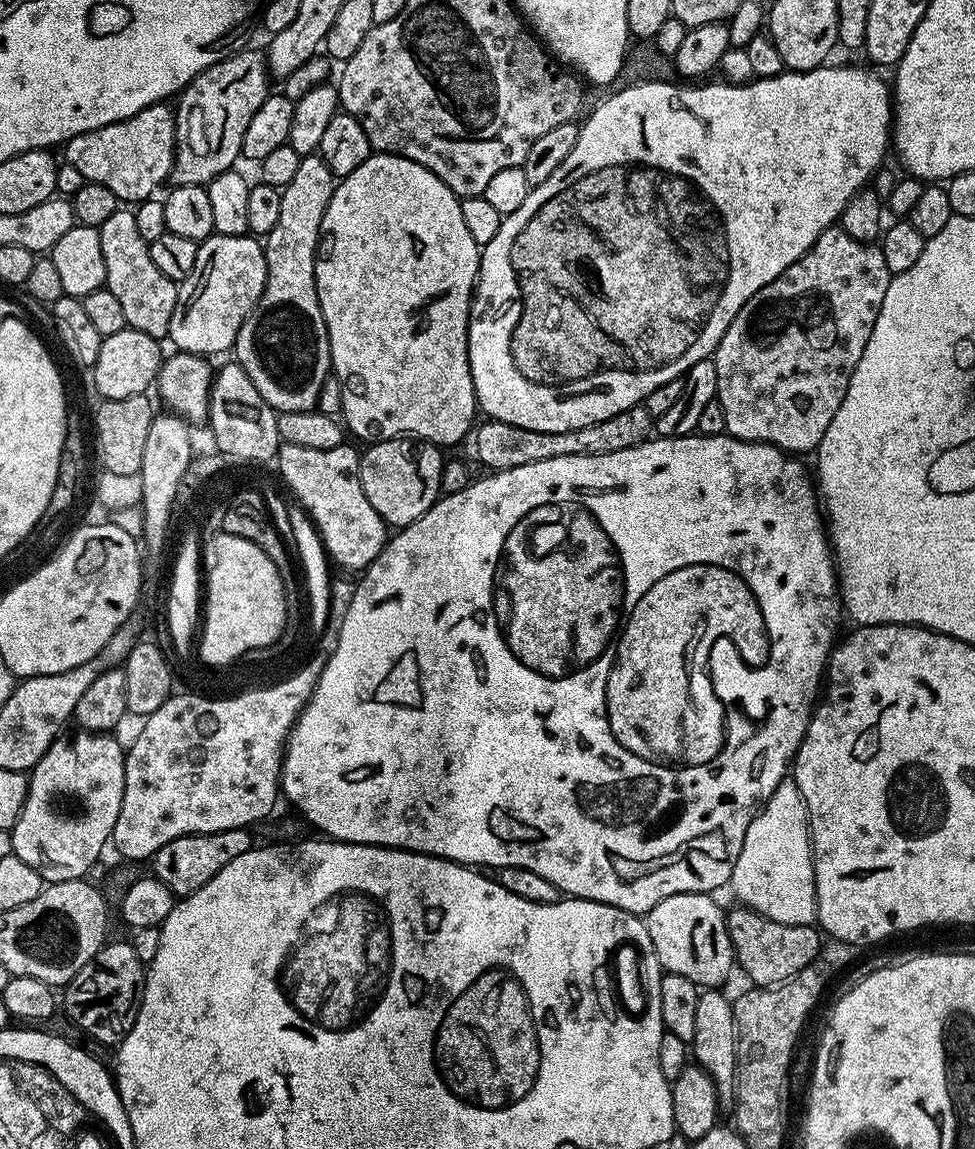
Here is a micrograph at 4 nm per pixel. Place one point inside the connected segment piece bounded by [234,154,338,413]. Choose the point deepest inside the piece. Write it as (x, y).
(283, 345)

